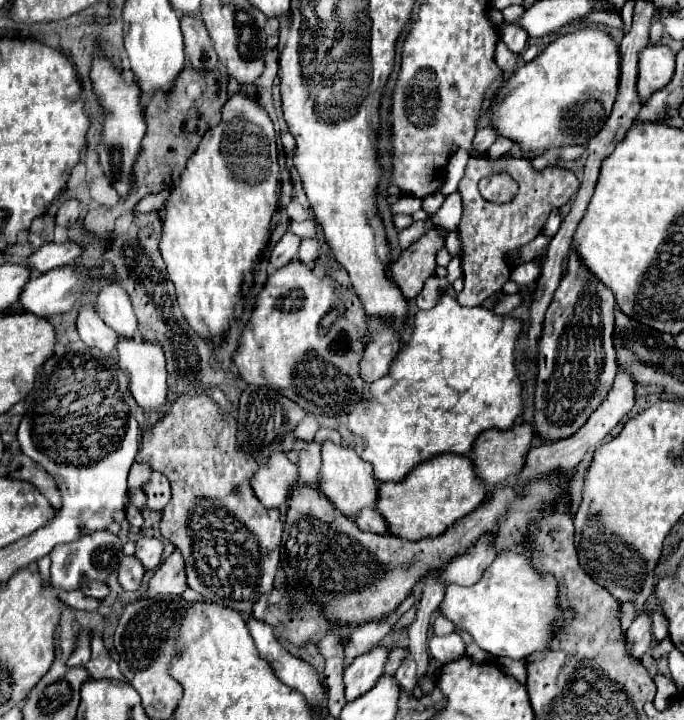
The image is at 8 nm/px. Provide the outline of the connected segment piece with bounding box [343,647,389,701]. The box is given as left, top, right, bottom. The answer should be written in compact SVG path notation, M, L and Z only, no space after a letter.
M377 647L365 655L359 655L349 669L345 667L343 673L343 685L345 685L345 701L353 701L367 693L377 679L383 673L383 665L387 661L389 651L383 647Z

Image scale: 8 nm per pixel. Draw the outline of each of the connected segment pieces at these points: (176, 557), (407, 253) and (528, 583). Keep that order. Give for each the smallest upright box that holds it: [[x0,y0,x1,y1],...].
[[143,551,187,597],[387,229,443,301],[439,551,561,659]]

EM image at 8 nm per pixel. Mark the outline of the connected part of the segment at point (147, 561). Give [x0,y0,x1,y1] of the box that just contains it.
[135,537,163,571]

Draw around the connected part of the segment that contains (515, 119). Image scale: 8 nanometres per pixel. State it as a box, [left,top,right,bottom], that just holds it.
[489,27,619,153]

